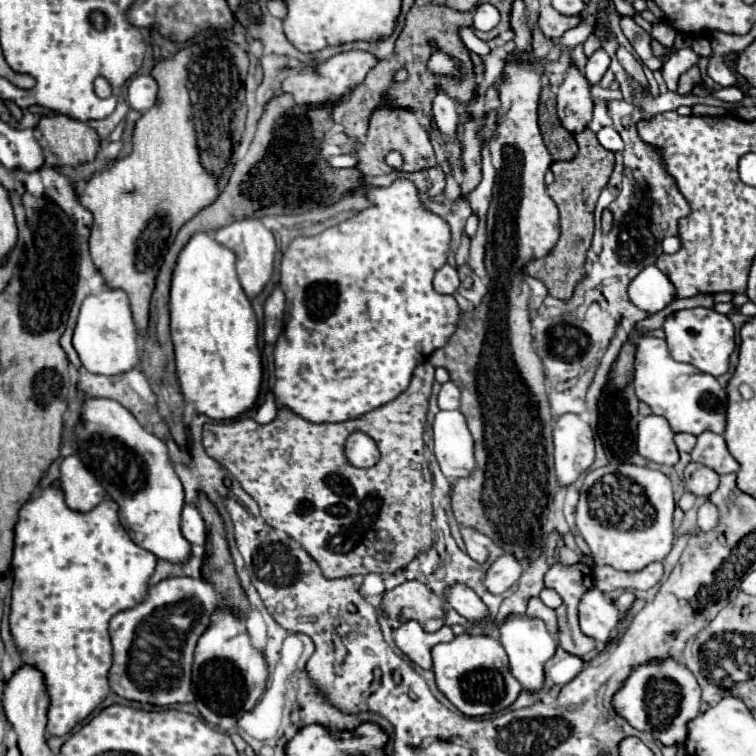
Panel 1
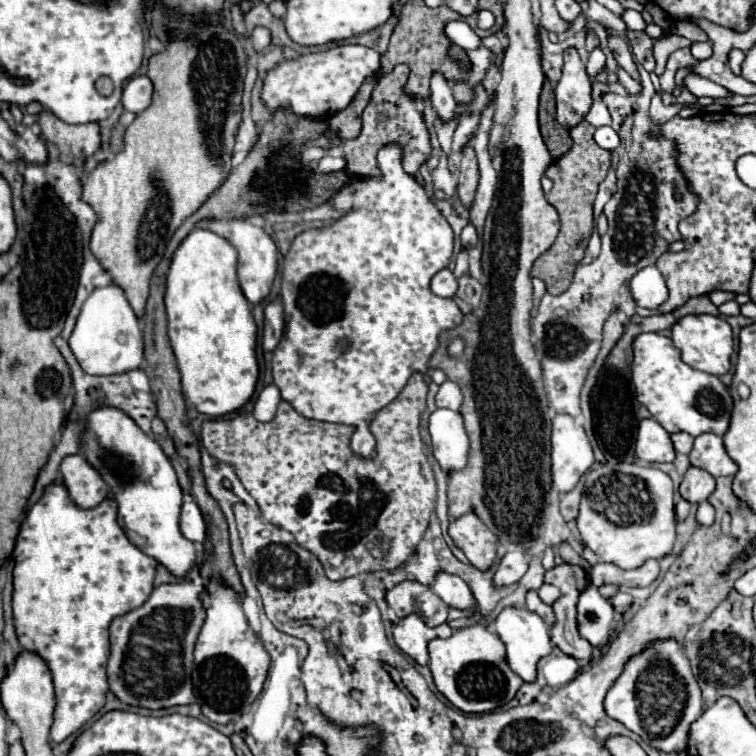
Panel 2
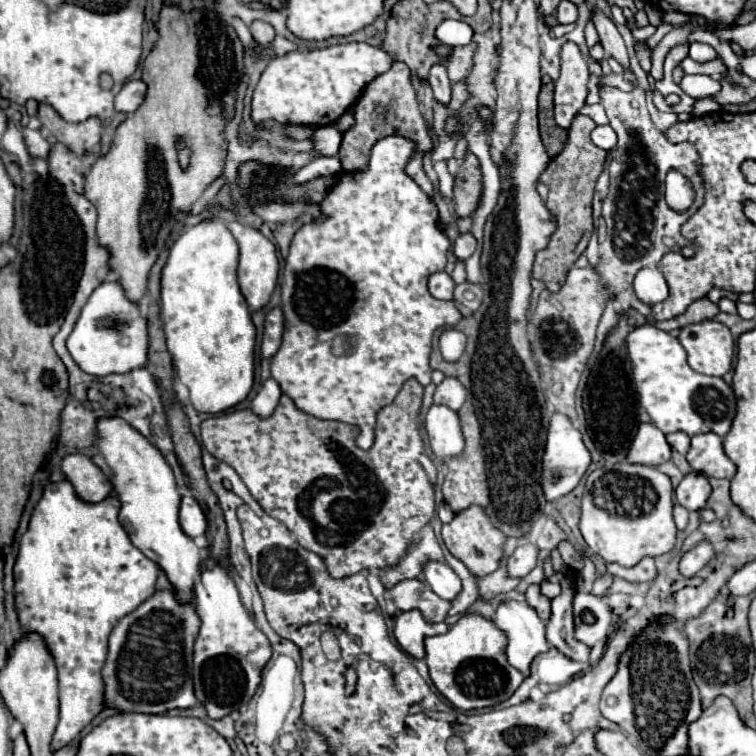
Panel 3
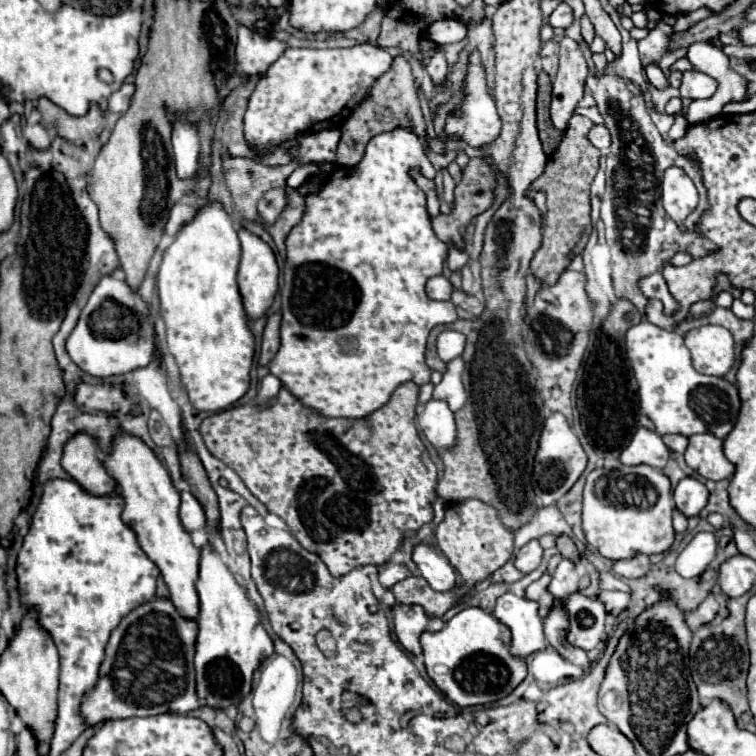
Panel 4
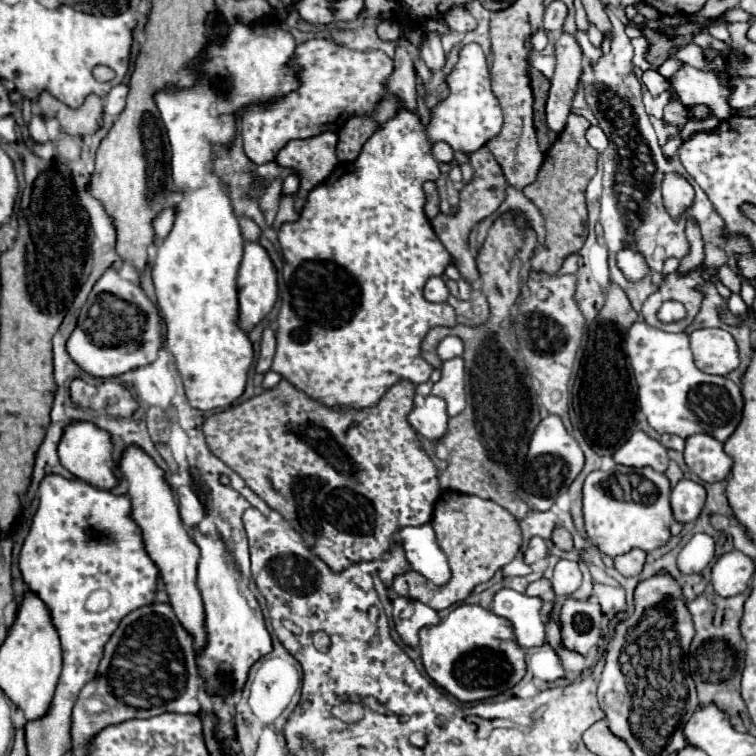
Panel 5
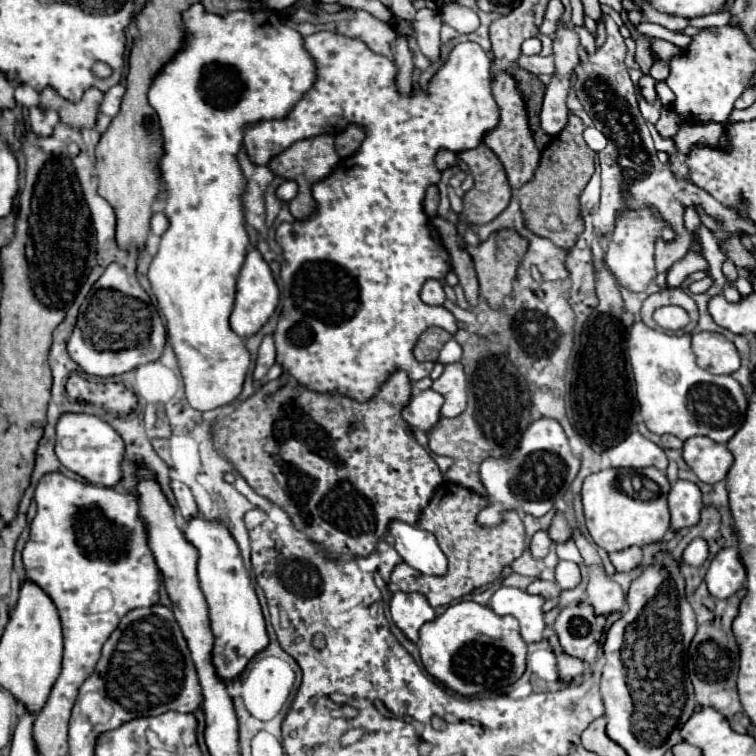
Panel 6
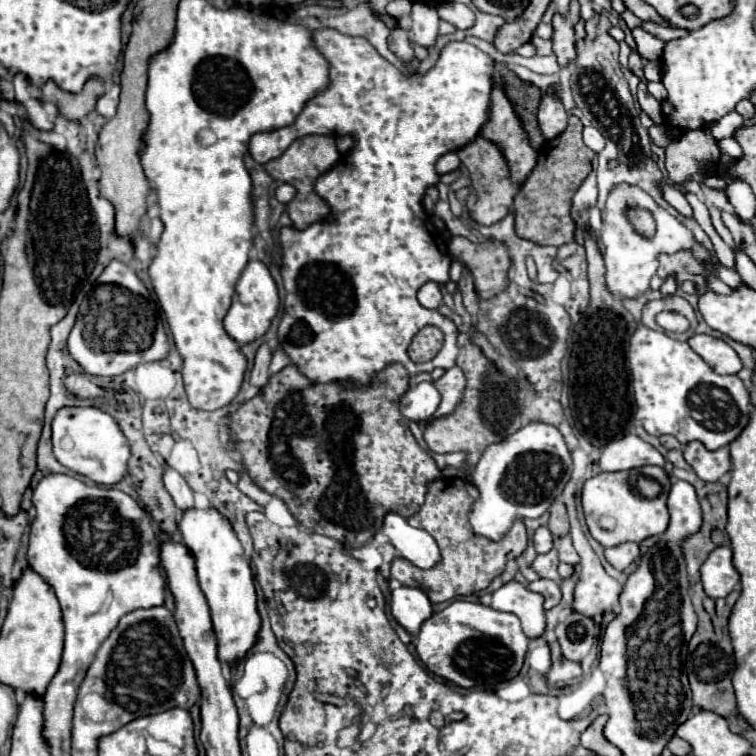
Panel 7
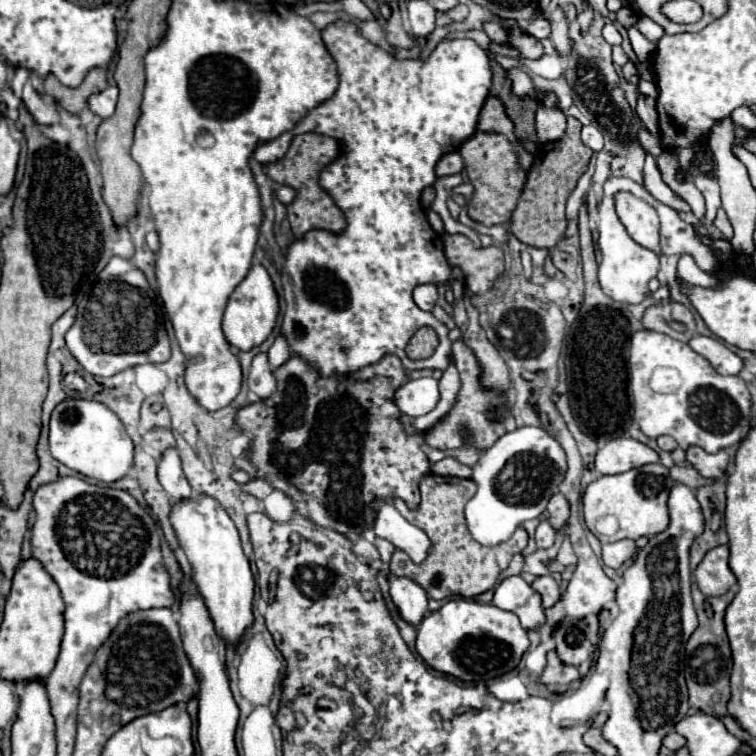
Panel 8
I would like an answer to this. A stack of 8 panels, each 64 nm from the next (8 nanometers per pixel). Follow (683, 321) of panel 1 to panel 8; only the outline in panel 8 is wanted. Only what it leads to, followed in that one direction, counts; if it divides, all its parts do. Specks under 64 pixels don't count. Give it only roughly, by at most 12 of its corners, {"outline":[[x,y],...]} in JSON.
{"outline":[[694,336],[688,346],[720,374],[738,374],[742,360],[716,338]]}

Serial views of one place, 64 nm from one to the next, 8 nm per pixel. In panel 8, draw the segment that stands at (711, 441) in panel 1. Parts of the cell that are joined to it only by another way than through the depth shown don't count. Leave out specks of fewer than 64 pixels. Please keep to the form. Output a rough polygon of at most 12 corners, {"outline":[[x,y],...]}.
{"outline":[[700,446],[686,460],[708,480],[718,480],[730,462],[728,450],[708,454]]}

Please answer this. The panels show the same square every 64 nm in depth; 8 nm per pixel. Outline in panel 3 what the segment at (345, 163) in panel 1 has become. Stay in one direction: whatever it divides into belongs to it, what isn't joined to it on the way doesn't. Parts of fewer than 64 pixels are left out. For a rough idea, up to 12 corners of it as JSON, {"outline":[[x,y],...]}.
{"outline":[[318,156],[294,174],[294,182],[342,170],[338,156]]}

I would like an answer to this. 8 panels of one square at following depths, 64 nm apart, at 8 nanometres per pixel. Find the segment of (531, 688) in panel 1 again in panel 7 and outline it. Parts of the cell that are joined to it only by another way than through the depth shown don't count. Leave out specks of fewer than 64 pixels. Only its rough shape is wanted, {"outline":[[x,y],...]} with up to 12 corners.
{"outline":[[518,582],[492,594],[492,608],[520,618],[526,638],[544,632],[544,596]]}

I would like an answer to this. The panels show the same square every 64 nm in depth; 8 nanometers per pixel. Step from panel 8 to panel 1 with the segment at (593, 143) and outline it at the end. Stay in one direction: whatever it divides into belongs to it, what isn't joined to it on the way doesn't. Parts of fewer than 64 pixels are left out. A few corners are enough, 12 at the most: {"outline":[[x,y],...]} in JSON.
{"outline":[[602,128],[598,140],[604,148],[620,152],[624,142],[612,128]]}

